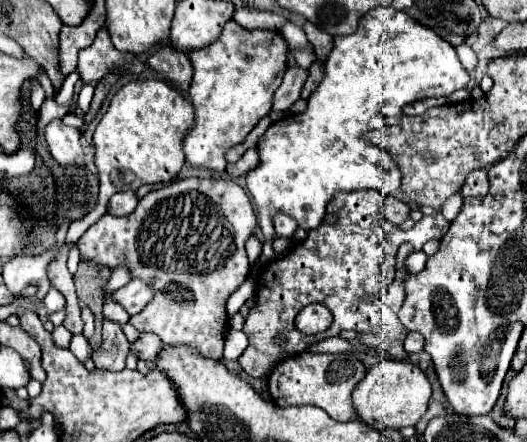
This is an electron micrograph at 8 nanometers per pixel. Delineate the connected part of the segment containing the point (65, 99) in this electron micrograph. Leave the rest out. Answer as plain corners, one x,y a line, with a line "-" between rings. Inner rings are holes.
73,73
73,75
69,75
69,77
63,81
63,89
55,95
57,105
71,107
71,103
73,103
73,85
75,85
75,81
77,81
77,79
79,79
79,75
77,75
77,73

